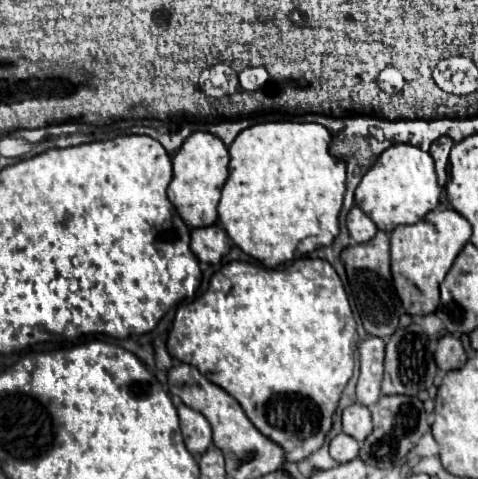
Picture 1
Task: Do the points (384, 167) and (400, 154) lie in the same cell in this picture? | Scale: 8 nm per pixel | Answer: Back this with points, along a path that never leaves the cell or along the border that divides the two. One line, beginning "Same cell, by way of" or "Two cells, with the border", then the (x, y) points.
Same cell, by way of (393, 164)

